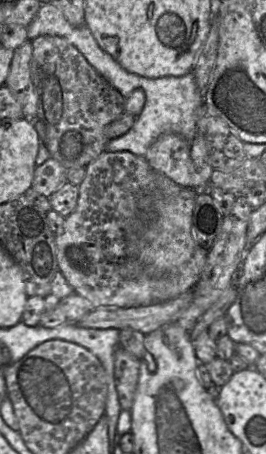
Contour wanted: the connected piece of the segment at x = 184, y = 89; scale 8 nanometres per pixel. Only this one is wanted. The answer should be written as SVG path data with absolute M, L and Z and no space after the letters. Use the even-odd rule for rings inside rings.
M122 69L125 75L116 75L117 79L124 81L122 84L126 86L132 86L129 90L139 86L137 89L145 92L146 101L132 128L124 135L109 140L105 151L129 151L136 156L145 157L150 145L161 135L168 133L181 136L191 145L197 135L197 119L203 111L206 111L203 94L196 85L193 71L181 77L146 78Z

